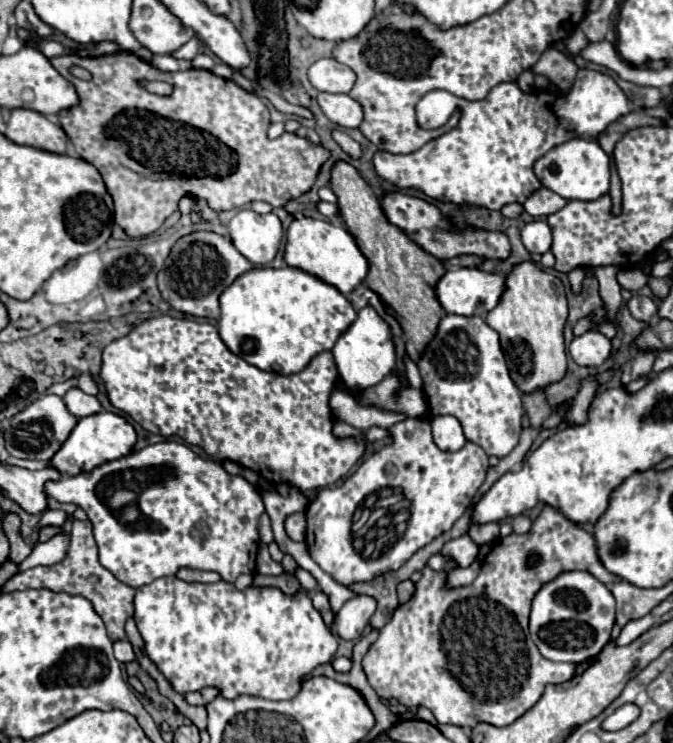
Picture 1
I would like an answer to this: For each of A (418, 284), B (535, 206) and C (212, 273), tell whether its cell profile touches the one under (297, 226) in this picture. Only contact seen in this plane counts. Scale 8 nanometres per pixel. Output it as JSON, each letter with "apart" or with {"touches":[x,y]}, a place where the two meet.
{"A":{"touches":[357,245]},"B":"apart","C":"apart"}

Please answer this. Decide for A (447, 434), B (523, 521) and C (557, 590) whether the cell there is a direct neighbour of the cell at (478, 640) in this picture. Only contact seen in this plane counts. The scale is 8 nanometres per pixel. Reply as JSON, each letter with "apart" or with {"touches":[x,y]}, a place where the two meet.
{"A":"apart","B":{"touches":[525,532]},"C":{"touches":[530,609]}}

